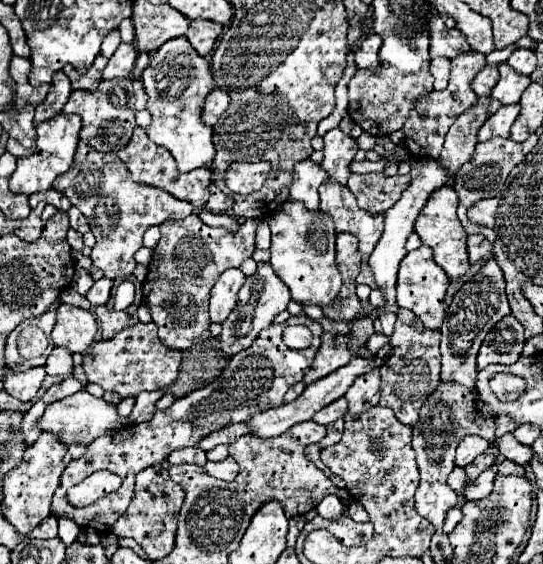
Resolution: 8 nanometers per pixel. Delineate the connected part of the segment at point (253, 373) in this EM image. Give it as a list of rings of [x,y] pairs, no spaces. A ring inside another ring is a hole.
[[[291,316],[283,324],[271,324],[253,340],[253,346],[249,350],[241,350],[241,354],[235,354],[227,368],[205,388],[193,390],[183,398],[177,398],[173,406],[167,410],[157,410],[155,416],[149,422],[143,424],[129,424],[121,430],[115,430],[111,434],[105,434],[97,438],[93,444],[87,446],[87,452],[79,460],[71,460],[69,466],[61,474],[61,484],[53,494],[53,516],[69,516],[83,528],[93,528],[97,532],[109,532],[115,520],[125,512],[129,502],[133,500],[133,486],[135,486],[135,474],[163,462],[173,450],[197,446],[197,442],[207,436],[213,430],[219,430],[233,422],[245,422],[253,414],[263,412],[273,406],[283,404],[285,392],[303,380],[307,368],[311,366],[315,352],[319,350],[321,342],[321,326],[311,320],[309,316]],[[291,324],[303,324],[313,332],[313,342],[305,350],[291,350],[283,342],[283,330]],[[95,470],[111,470],[113,474],[119,474],[123,478],[123,484],[117,492],[99,498],[95,504],[75,508],[67,500],[67,490],[79,484],[83,478],[93,474]]]

